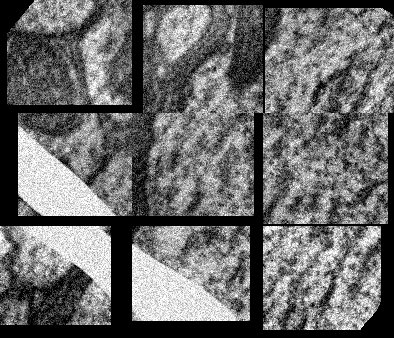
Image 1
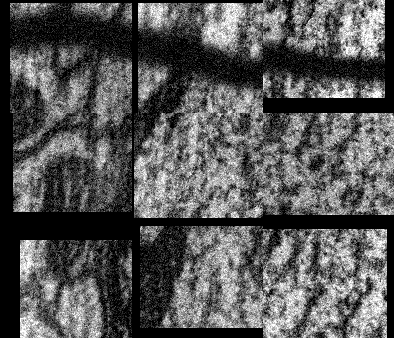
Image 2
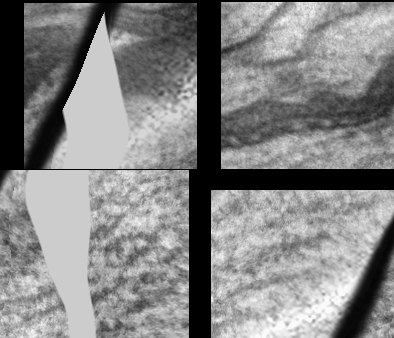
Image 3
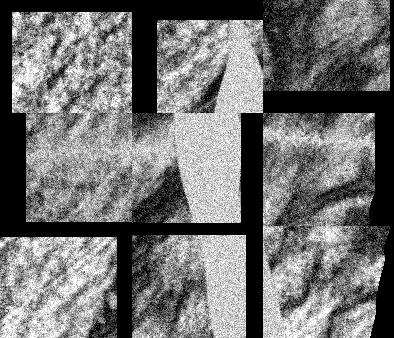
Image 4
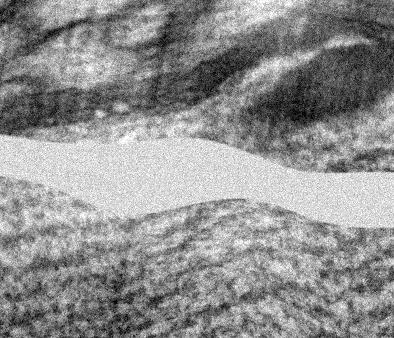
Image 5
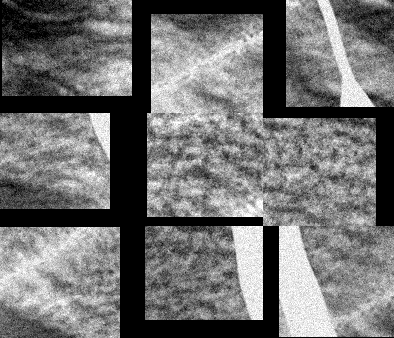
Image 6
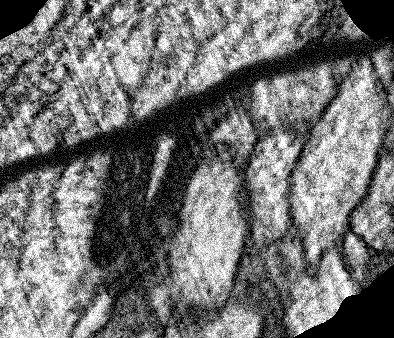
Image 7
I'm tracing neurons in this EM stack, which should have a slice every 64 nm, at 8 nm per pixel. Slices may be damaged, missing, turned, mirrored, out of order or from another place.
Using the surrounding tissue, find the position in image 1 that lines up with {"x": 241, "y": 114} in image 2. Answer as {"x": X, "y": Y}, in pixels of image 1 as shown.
{"x": 217, "y": 198}

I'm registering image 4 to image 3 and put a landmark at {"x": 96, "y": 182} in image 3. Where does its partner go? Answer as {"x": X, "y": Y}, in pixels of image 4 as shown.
{"x": 109, "y": 73}

